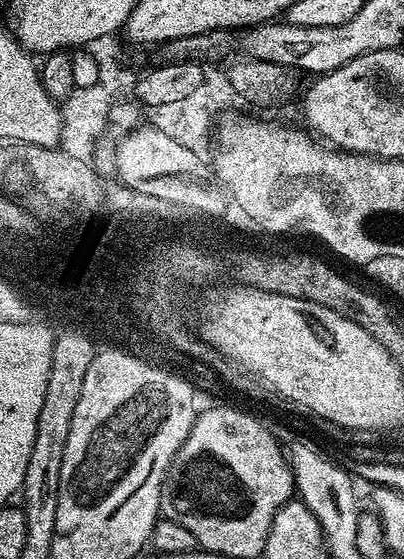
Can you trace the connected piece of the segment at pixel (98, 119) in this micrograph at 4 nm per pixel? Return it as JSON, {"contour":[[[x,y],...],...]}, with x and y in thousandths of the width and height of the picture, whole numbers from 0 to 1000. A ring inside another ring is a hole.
{"contour":[[[262,61],[208,79],[210,91],[235,104],[250,131],[248,141],[223,156],[186,156],[151,188],[156,200],[151,267],[215,292],[233,286],[230,277],[240,252],[255,234],[262,236],[267,229],[277,193],[327,165],[342,141],[337,129],[329,131],[319,122],[300,120],[290,102],[290,97],[300,91],[292,70],[295,66],[287,61]]]}

